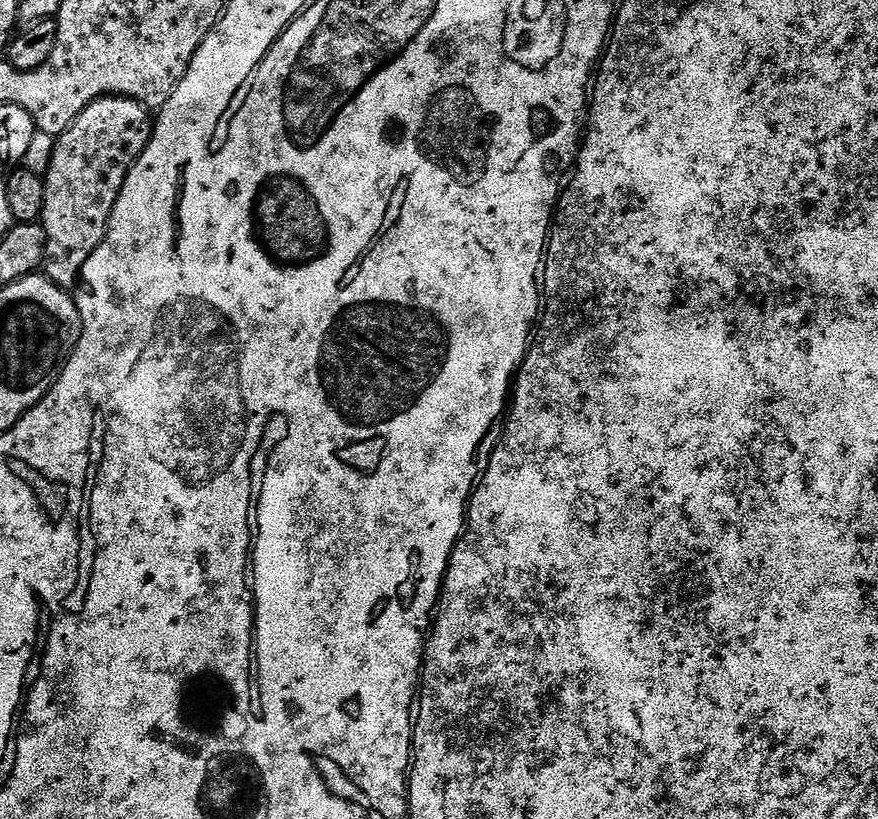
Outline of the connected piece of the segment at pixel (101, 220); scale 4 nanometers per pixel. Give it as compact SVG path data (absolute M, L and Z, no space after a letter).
M104 96L86 106L70 127L55 137L50 166L43 174L46 250L42 272L58 287L65 290L77 287L86 258L94 254L106 234L124 179L152 137L153 123L149 109L136 100Z

